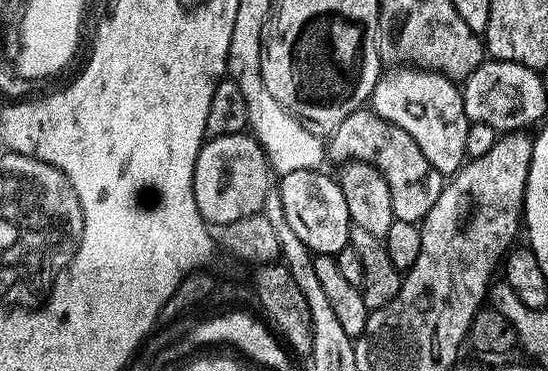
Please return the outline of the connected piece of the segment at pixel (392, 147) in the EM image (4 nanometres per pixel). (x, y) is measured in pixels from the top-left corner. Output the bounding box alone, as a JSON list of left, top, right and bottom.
[326,107,446,223]

